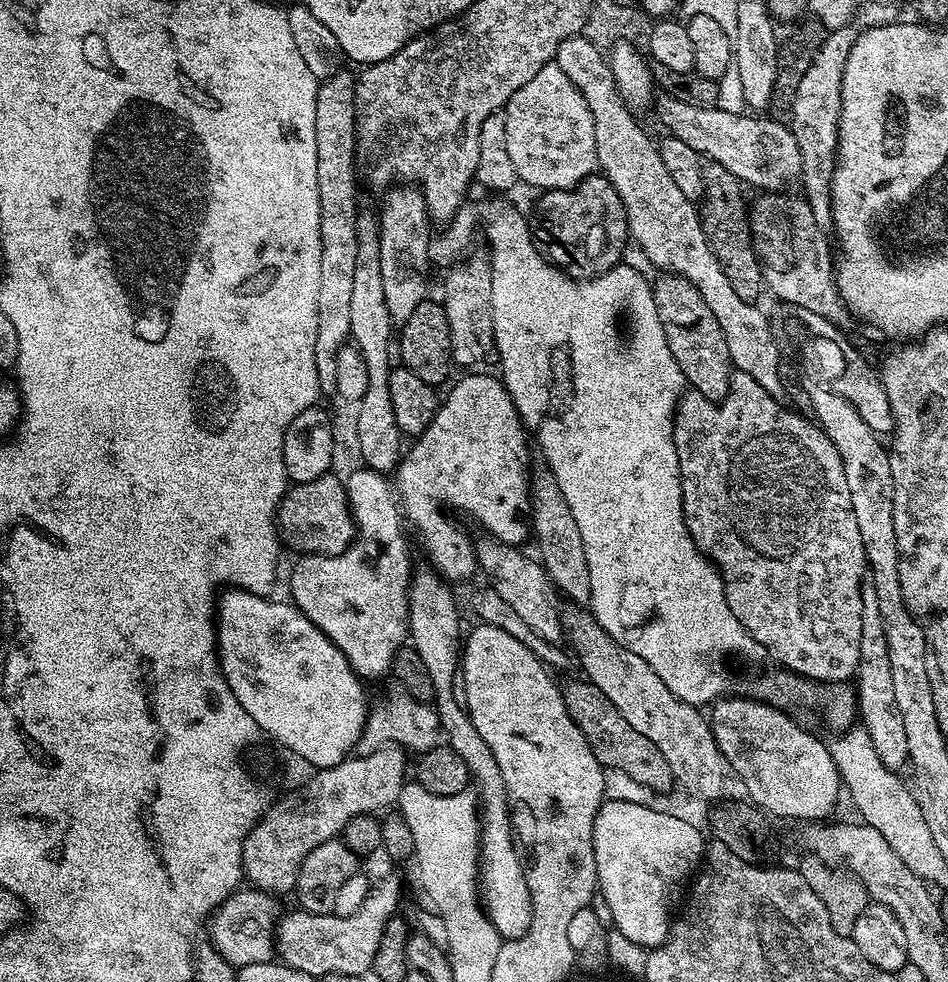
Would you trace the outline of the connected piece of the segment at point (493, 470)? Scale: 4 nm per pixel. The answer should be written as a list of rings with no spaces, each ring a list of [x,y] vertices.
[[[476,372],[473,376],[464,376],[452,389],[448,392],[448,397],[443,397],[442,403],[436,409],[436,417],[432,419],[428,429],[422,433],[422,438],[415,441],[416,449],[412,453],[403,457],[402,463],[399,465],[398,471],[395,473],[396,480],[400,483],[400,492],[406,499],[412,500],[412,508],[416,511],[416,524],[420,527],[420,532],[424,535],[424,544],[428,547],[428,556],[432,559],[431,567],[445,581],[453,582],[452,580],[464,580],[473,571],[474,573],[478,568],[478,561],[476,559],[476,550],[473,541],[468,541],[462,533],[456,529],[456,524],[452,520],[447,520],[442,513],[436,508],[431,508],[428,505],[428,499],[432,500],[445,500],[448,504],[457,504],[464,512],[469,512],[472,516],[477,516],[478,519],[484,523],[485,528],[488,530],[487,535],[500,541],[501,544],[510,544],[513,546],[519,545],[521,542],[520,535],[526,532],[526,528],[520,525],[520,508],[527,509],[530,504],[530,472],[529,469],[524,469],[524,460],[520,455],[524,452],[524,432],[522,427],[522,418],[516,411],[512,395],[508,393],[508,387],[504,385],[503,379],[499,375],[487,376],[484,372]]]

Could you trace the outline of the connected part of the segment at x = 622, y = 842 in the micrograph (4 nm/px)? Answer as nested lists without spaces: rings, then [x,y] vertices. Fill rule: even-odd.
[[[605,800],[592,823],[592,850],[598,894],[610,908],[615,931],[626,934],[630,942],[646,950],[657,948],[668,937],[674,919],[672,907],[681,903],[686,885],[701,867],[706,851],[706,840],[700,837],[699,830],[690,821],[660,810],[656,806],[638,806],[634,802]]]

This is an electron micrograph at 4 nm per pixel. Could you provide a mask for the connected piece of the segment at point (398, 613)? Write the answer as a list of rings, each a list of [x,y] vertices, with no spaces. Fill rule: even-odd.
[[[360,466],[357,472],[352,472],[346,476],[348,506],[352,510],[352,519],[356,526],[355,540],[345,552],[337,556],[301,555],[299,557],[300,568],[296,568],[292,572],[291,603],[295,604],[302,614],[306,614],[310,618],[310,622],[314,622],[314,626],[318,626],[318,630],[322,630],[322,634],[326,634],[326,638],[330,638],[330,642],[334,642],[334,646],[338,646],[344,651],[344,657],[348,659],[353,671],[360,678],[380,676],[383,672],[387,673],[392,667],[394,654],[402,647],[408,636],[408,590],[409,581],[414,576],[414,569],[412,570],[412,556],[408,553],[408,540],[404,537],[404,524],[400,521],[400,508],[396,505],[396,496],[392,493],[391,486],[388,485],[388,479],[387,475],[374,472],[367,466]]]

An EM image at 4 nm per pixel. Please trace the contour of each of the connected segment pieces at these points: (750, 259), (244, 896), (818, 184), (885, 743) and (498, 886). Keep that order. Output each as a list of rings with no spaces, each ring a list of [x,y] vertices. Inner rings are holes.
[[[713,162],[703,165],[701,176],[704,183],[704,196],[698,211],[700,225],[704,227],[710,250],[714,258],[718,258],[726,278],[730,278],[730,286],[734,286],[738,298],[753,302],[759,301],[760,288],[762,292],[766,281],[760,271],[759,258],[755,254],[750,216],[748,220],[747,214],[744,213],[744,200],[740,197],[742,184],[730,170]]]
[[[251,886],[241,887],[227,896],[210,917],[210,939],[213,948],[233,966],[246,964],[266,964],[274,956],[274,933],[282,909],[276,905],[277,897],[270,892],[262,892]]]
[[[843,26],[825,35],[812,53],[812,61],[806,74],[802,74],[802,82],[798,82],[798,90],[794,94],[790,109],[790,127],[801,152],[802,171],[798,180],[799,183],[804,183],[802,196],[813,211],[814,221],[821,226],[831,225],[832,222],[832,169],[836,167],[842,74],[857,35],[857,29],[852,29],[852,26]]]
[[[871,586],[861,587],[862,594],[862,638],[858,646],[858,666],[854,673],[856,707],[859,723],[870,734],[874,754],[886,767],[900,770],[908,764],[906,750],[906,726],[898,714],[898,702],[894,702],[894,681],[890,675],[890,650],[886,650],[886,630],[882,613],[878,610],[876,591]]]
[[[444,688],[440,692],[440,707],[436,709],[441,731],[448,738],[447,745],[465,762],[473,780],[480,804],[478,832],[478,882],[484,903],[485,915],[495,926],[503,939],[516,939],[524,936],[532,921],[532,899],[526,886],[524,867],[519,853],[514,847],[511,829],[511,816],[508,813],[508,801],[501,771],[490,754],[490,748],[478,734],[461,706],[456,688]]]

